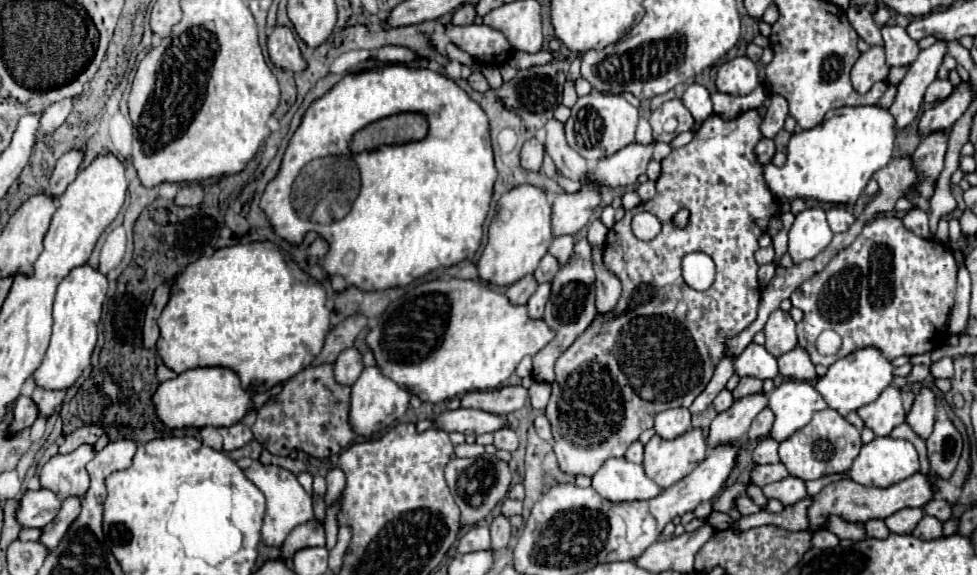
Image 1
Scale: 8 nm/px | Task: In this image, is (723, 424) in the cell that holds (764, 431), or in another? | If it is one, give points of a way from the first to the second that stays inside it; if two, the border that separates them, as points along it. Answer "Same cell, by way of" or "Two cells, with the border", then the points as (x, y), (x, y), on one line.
Two cells, with the border (746, 437), (754, 417), (768, 406)

